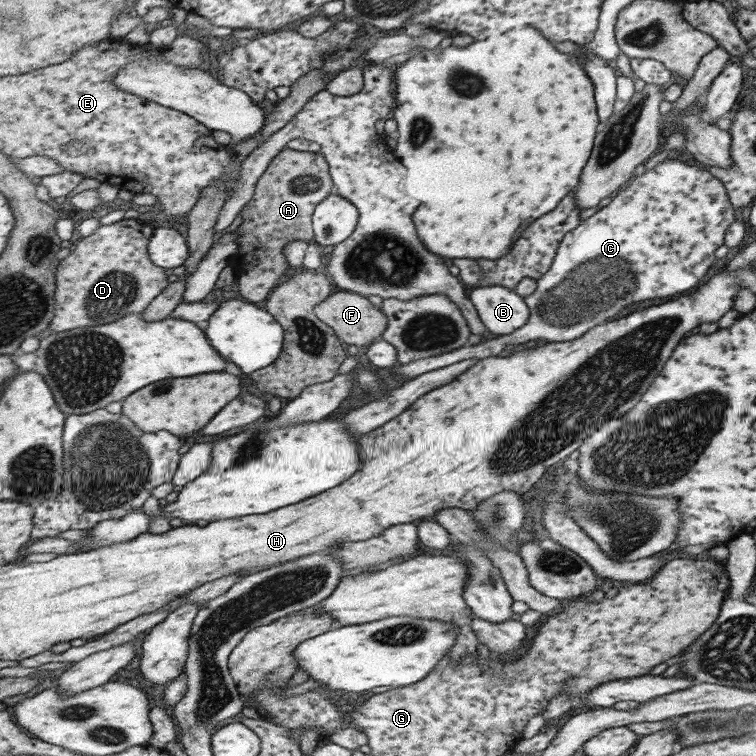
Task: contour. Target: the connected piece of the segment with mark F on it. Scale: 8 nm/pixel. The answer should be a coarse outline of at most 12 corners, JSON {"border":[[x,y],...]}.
{"border":[[333,292],[318,317],[348,345],[385,333],[388,316],[366,296]]}

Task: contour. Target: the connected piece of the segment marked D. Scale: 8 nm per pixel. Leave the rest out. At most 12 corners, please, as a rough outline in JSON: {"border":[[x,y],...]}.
{"border":[[121,219],[61,260],[50,329],[111,324],[169,286]]}

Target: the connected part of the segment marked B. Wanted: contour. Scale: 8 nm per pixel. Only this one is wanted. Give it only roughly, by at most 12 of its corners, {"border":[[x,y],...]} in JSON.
{"border":[[477,286],[469,297],[499,340],[530,320],[524,296]]}

